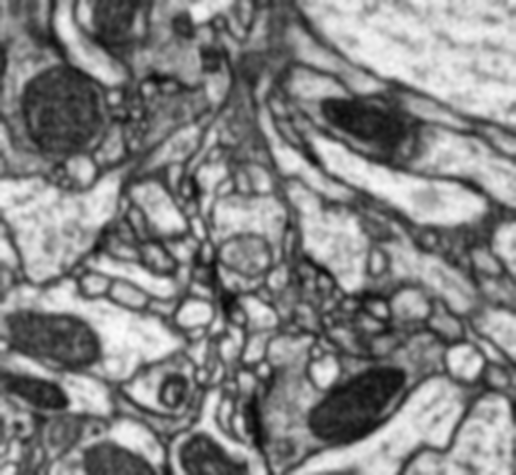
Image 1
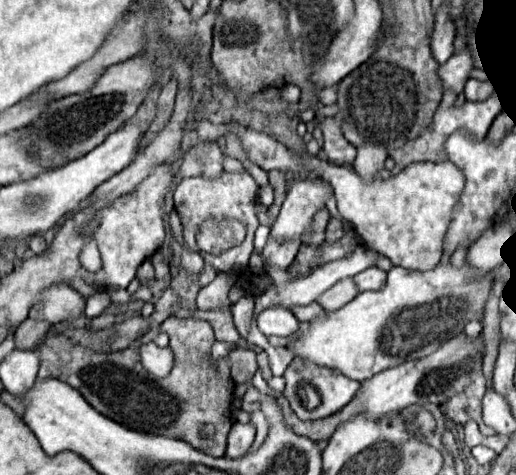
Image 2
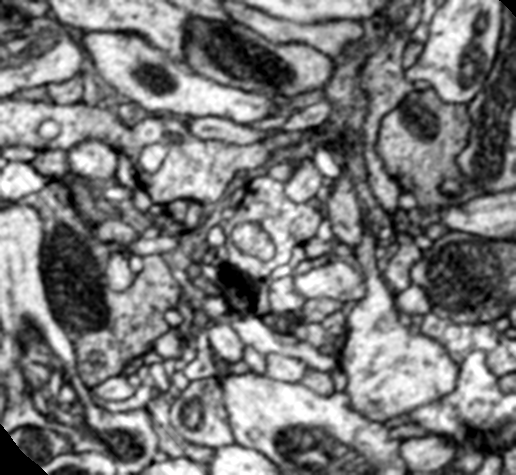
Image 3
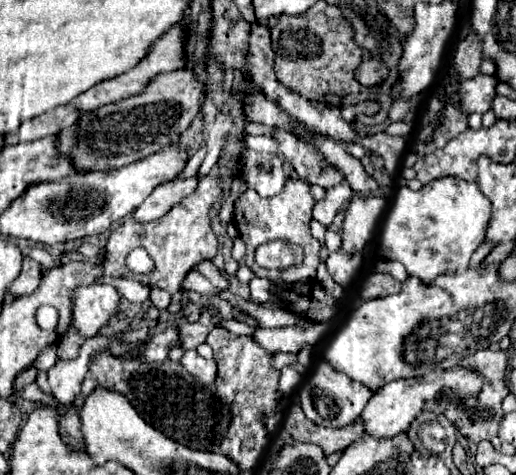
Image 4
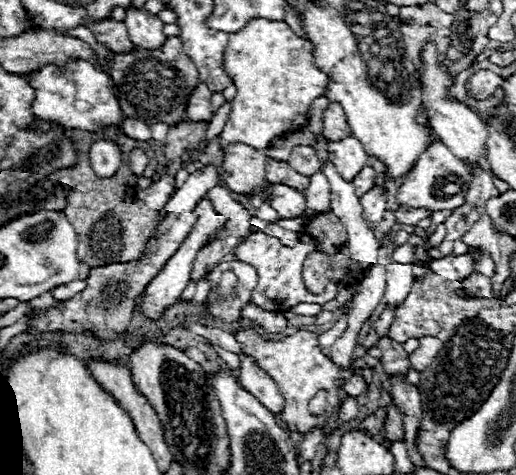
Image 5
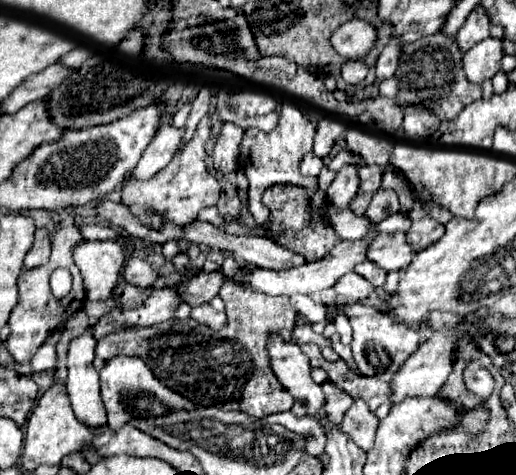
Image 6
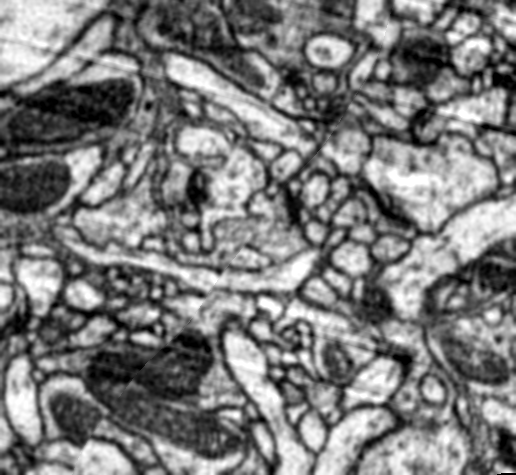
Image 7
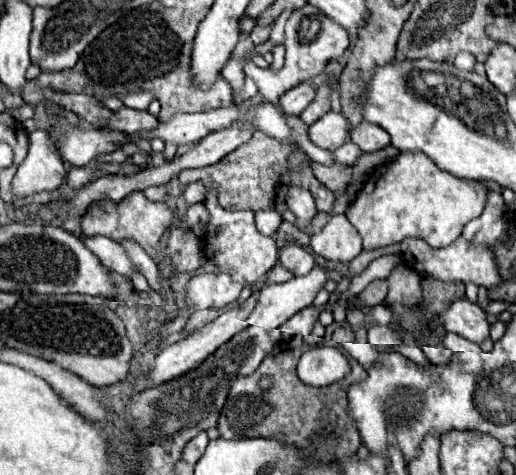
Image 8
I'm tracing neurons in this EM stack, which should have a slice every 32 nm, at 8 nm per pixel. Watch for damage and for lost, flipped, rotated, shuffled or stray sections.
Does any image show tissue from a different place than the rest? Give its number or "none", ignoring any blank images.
none

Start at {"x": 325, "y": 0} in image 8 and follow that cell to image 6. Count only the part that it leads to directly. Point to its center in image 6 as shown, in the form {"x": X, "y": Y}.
{"x": 424, "y": 373}

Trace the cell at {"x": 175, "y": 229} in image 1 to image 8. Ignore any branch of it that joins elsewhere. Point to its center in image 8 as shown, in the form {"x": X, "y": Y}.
{"x": 340, "y": 242}

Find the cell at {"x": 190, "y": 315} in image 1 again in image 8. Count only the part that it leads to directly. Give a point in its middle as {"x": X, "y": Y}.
{"x": 296, "y": 100}

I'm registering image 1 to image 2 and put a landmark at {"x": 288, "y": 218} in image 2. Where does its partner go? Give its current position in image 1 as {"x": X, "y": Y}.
{"x": 169, "y": 212}

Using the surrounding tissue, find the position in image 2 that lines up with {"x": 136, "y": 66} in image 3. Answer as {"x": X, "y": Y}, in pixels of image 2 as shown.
{"x": 11, "y": 209}

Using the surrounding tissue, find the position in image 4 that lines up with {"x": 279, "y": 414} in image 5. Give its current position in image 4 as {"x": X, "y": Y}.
{"x": 128, "y": 221}

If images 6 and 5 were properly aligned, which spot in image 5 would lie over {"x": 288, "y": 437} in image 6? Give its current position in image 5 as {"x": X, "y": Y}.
{"x": 515, "y": 281}

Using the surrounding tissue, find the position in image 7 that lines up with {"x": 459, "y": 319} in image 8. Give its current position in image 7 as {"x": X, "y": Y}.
{"x": 462, "y": 59}

